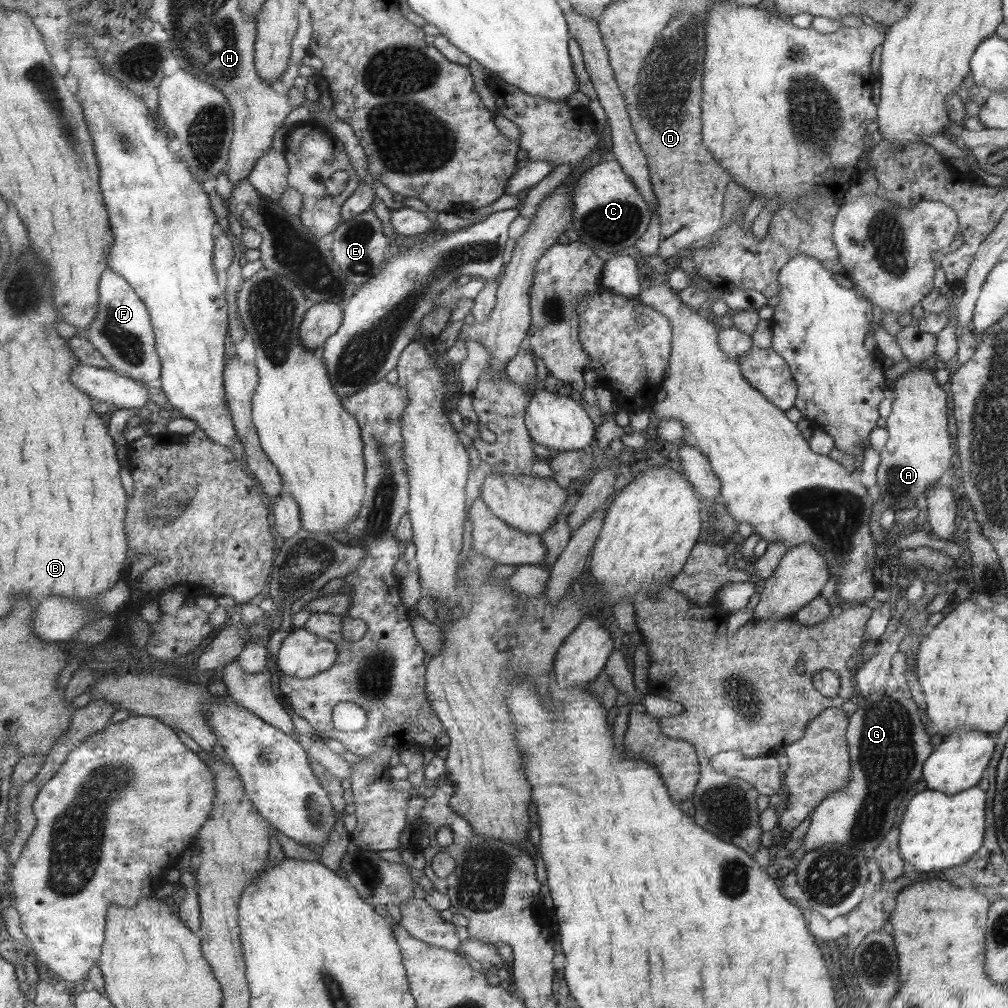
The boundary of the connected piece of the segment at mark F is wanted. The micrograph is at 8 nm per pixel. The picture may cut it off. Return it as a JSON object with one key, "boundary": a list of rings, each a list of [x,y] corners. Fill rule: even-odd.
{"boundary":[[[110,269],[102,275],[100,296],[97,319],[86,330],[85,337],[110,360],[115,371],[141,383],[157,384],[159,357],[155,353],[154,335],[145,305],[129,286],[129,281]]]}

